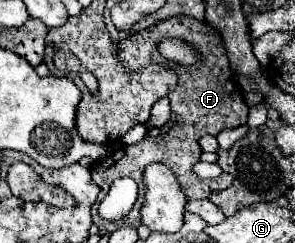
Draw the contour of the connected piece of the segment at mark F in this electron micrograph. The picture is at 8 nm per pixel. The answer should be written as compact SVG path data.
M170 17L170 19L158 21L156 25L132 35L130 39L118 41L118 45L116 45L118 61L124 65L124 69L128 73L140 71L140 69L148 67L150 63L168 67L170 63L166 63L162 59L162 55L158 55L158 51L156 51L158 39L164 39L164 37L182 37L182 39L194 43L198 47L198 51L202 53L202 63L198 63L198 67L178 67L178 71L174 71L178 75L178 85L168 93L168 99L172 105L172 117L166 125L150 129L144 141L140 141L136 145L124 145L120 149L116 149L114 153L110 153L106 159L96 161L92 165L92 179L100 187L100 195L98 195L96 203L92 205L92 219L96 225L104 221L98 215L98 205L104 199L104 195L108 193L112 181L118 177L132 177L138 183L138 199L136 199L132 211L128 213L126 221L134 227L140 225L138 211L144 205L144 197L146 197L146 187L143 183L144 169L150 163L162 163L162 165L170 167L178 179L178 185L182 187L182 191L186 193L188 199L204 199L204 197L208 197L210 191L221 191L232 183L232 175L226 172L215 179L204 181L204 179L198 179L196 173L192 171L192 167L200 161L202 149L198 145L198 139L202 135L218 135L222 129L238 127L238 125L246 123L246 119L248 119L248 105L244 103L244 95L242 95L242 91L238 91L234 73L228 67L224 43L222 43L220 35L208 27L206 21L192 19L192 17Z

